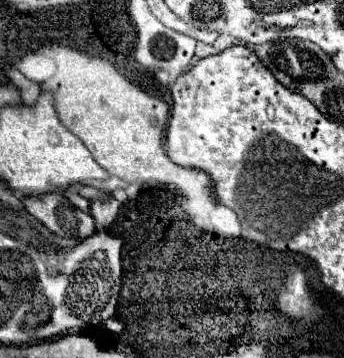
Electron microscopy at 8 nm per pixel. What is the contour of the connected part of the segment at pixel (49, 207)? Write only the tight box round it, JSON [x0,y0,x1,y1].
[22,191,96,239]

